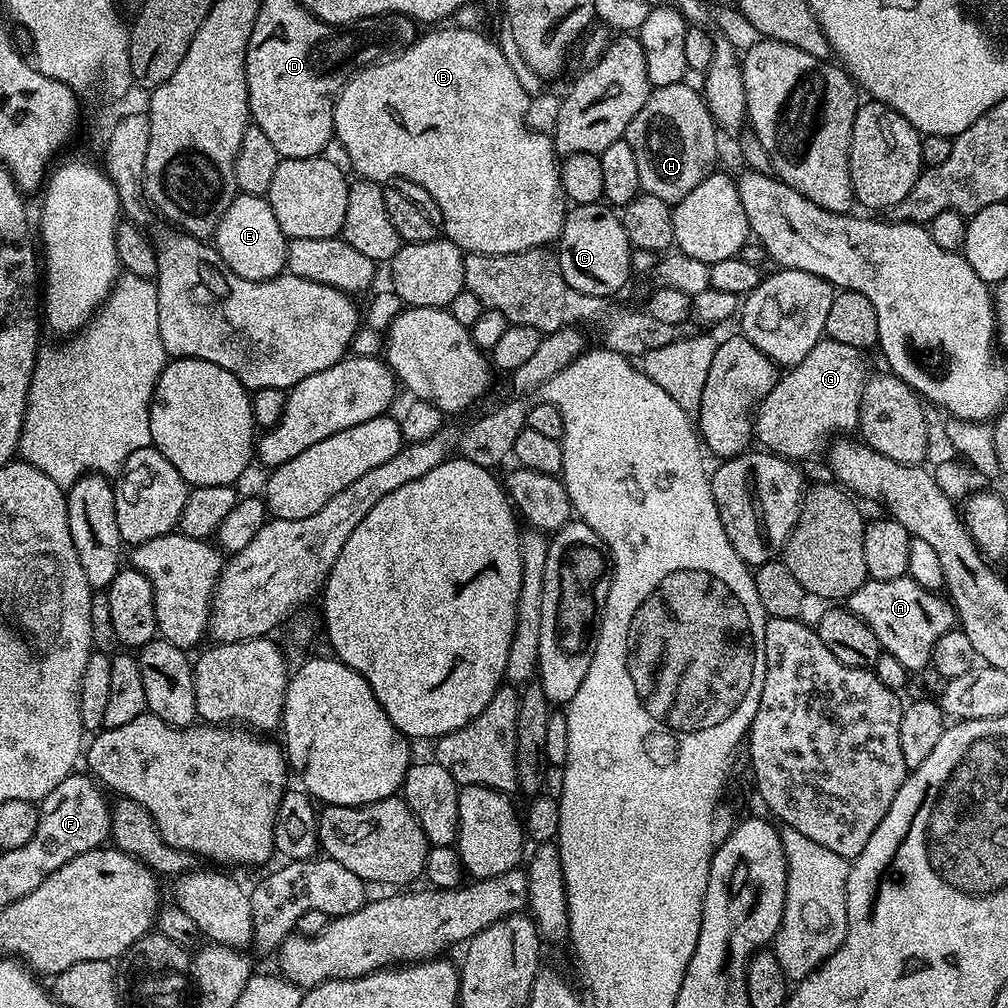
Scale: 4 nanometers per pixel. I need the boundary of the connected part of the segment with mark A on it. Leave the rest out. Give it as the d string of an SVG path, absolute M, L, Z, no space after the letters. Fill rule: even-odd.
M909 575L893 580L870 578L862 586L858 586L858 590L854 590L854 594L848 597L846 606L855 616L862 618L862 622L866 622L870 630L874 630L874 638L878 638L881 649L887 655L898 658L898 662L902 662L902 666L906 666L912 674L922 671L924 667L927 669L931 665L932 651L938 638L942 638L942 634L949 632L957 623L956 610L951 603L940 592L931 592L918 586L918 582L914 582Z

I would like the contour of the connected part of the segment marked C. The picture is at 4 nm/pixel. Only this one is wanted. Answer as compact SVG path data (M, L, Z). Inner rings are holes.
M607 203L575 205L564 217L558 247L566 282L582 294L612 298L627 286L628 279L633 279L632 243L628 241L621 213Z

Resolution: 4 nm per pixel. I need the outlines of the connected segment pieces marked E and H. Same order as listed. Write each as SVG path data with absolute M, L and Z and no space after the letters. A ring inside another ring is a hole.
M240 192L232 199L214 233L216 253L238 278L269 280L281 275L288 263L288 240L264 196Z
M683 82L653 88L646 98L646 106L642 106L628 123L626 133L630 150L634 150L634 159L638 161L641 189L673 206L686 198L686 194L712 175L717 167L714 146L717 131L718 125L710 114L708 101L697 89Z

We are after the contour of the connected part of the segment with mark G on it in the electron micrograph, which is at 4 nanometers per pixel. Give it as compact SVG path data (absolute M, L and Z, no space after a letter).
M827 338L820 340L802 358L802 362L791 365L781 375L779 382L766 394L766 398L760 401L758 415L754 420L754 436L761 440L763 447L775 456L782 456L785 460L801 462L815 457L816 452L835 432L855 433L860 427L860 403L864 397L864 386L870 379L868 372L868 360L861 349L854 346L846 346L843 342L834 342Z

